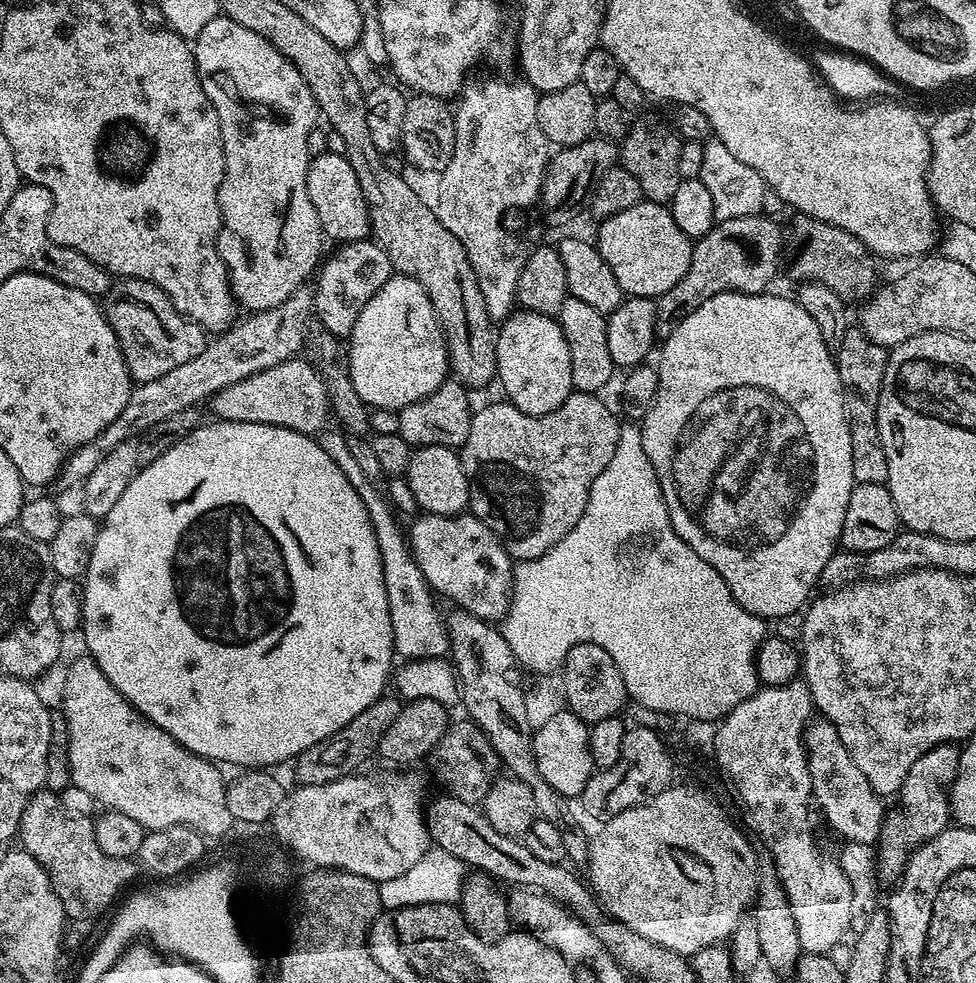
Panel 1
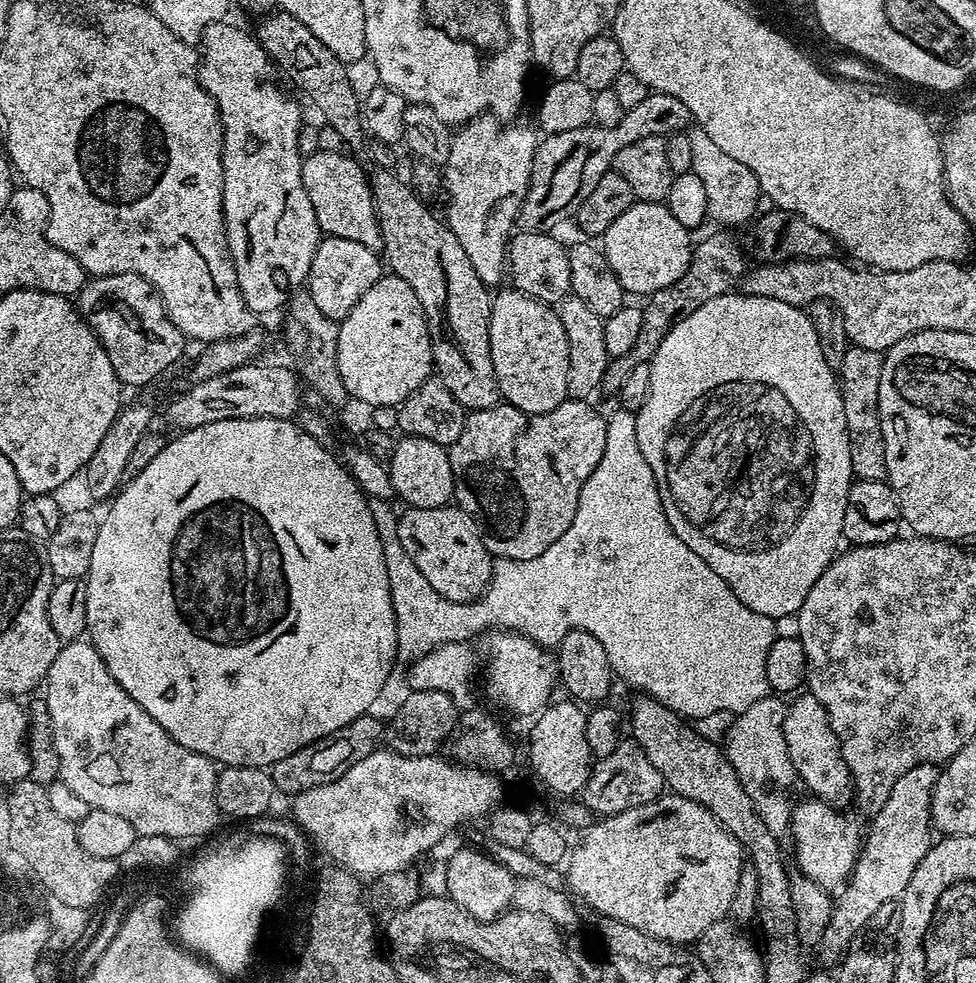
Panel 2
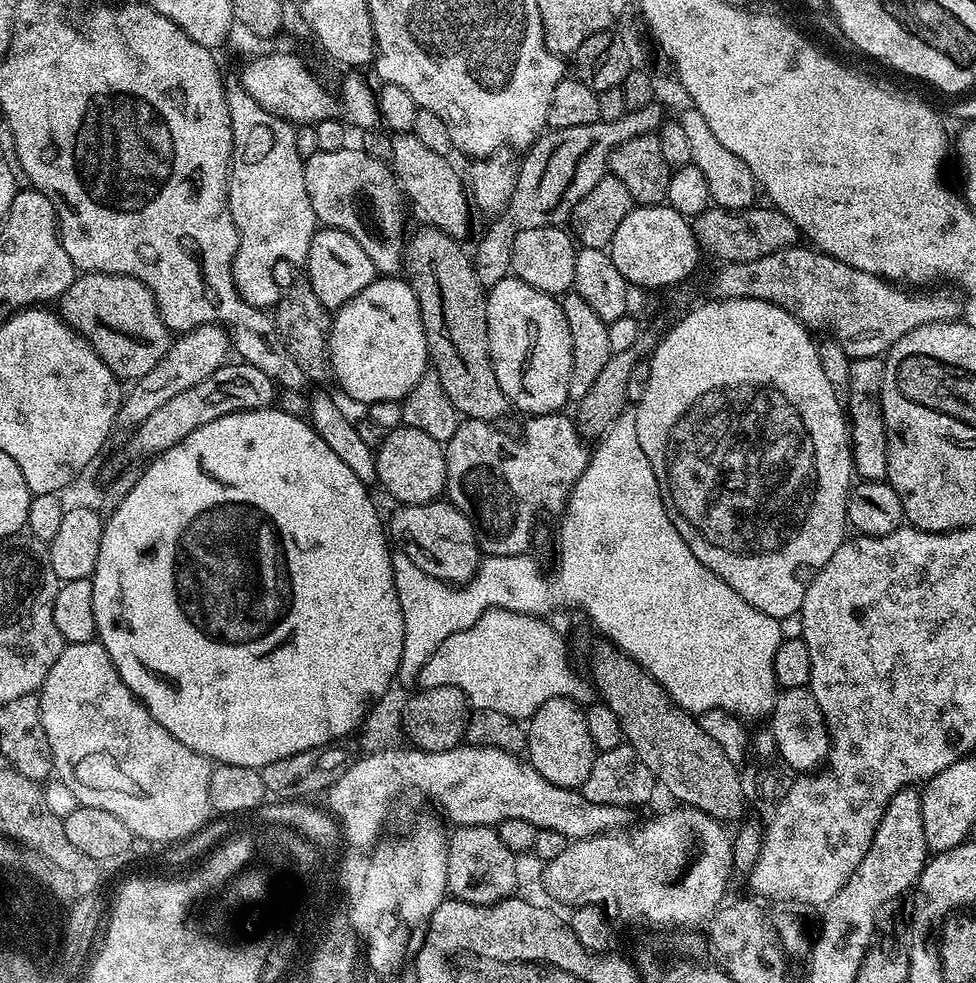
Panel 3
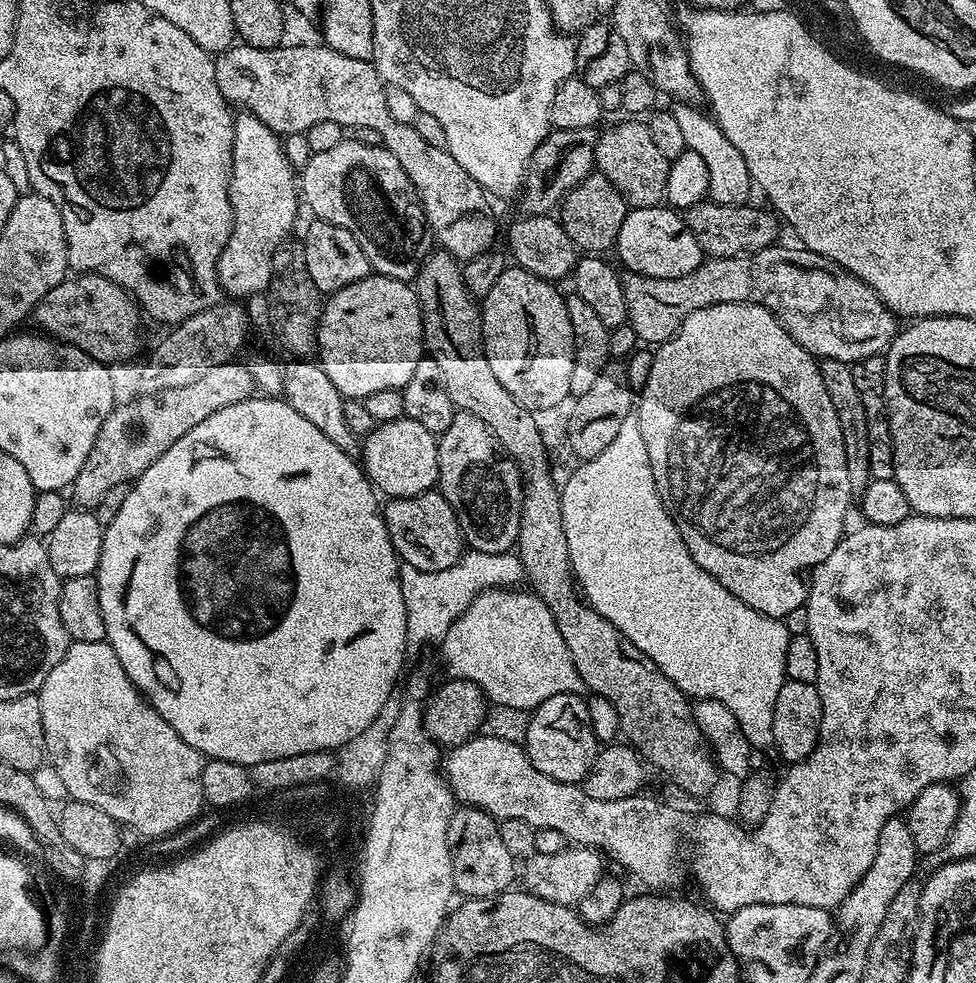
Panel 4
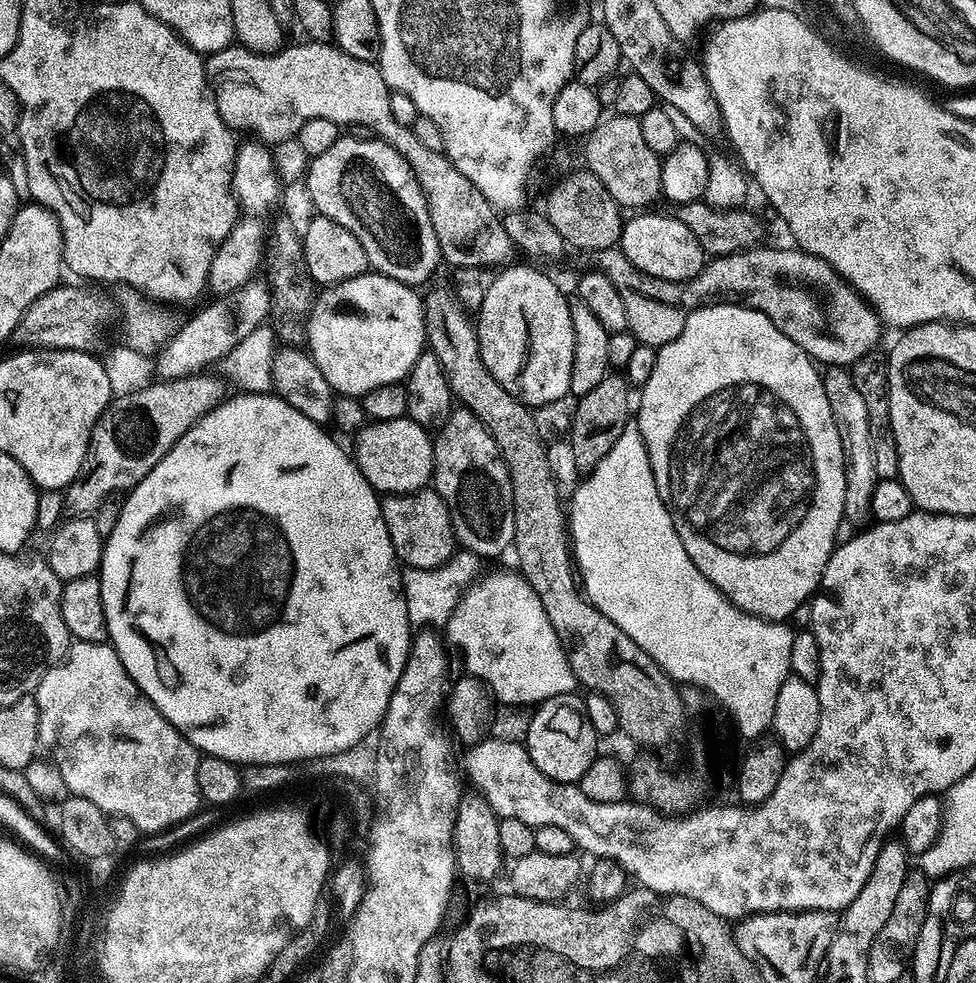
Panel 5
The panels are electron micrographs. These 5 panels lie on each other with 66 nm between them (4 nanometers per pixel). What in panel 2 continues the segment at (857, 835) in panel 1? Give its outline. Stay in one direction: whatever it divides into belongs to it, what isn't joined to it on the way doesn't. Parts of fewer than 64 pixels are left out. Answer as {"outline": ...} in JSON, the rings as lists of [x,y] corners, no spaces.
{"outline":[[[811,693],[801,694],[803,695],[797,695],[794,698],[797,699],[785,707],[783,718],[783,737],[786,738],[787,753],[795,768],[797,779],[812,791],[809,793],[831,804],[850,800],[854,790],[852,775],[842,758],[841,743],[830,726],[825,708]]]}

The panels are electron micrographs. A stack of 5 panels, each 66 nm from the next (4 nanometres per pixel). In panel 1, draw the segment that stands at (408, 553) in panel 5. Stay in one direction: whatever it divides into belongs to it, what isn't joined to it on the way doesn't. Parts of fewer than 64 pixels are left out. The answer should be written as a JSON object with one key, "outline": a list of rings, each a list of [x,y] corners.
{"outline":[[[420,514],[412,521],[412,529],[407,529],[406,539],[412,556],[433,593],[453,600],[457,609],[480,620],[499,621],[506,612],[514,571],[514,561],[500,539],[477,516],[471,514]]]}

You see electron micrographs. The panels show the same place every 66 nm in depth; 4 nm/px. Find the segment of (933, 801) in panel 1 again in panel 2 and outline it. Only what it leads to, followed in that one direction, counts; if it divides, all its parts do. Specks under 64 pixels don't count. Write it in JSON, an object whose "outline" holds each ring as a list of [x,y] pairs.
{"outline":[[[919,764],[914,766],[914,770],[906,770],[906,774],[902,774],[902,778],[894,782],[890,798],[886,798],[886,802],[882,802],[882,806],[871,817],[872,825],[866,828],[866,835],[860,846],[860,856],[856,859],[856,865],[852,867],[851,876],[839,889],[840,897],[838,895],[835,897],[832,913],[826,922],[826,930],[820,936],[818,951],[822,959],[839,961],[851,947],[852,941],[861,935],[871,915],[884,904],[903,896],[910,878],[914,878],[918,862],[926,858],[934,843],[932,795],[939,777],[940,768],[935,764]]]}

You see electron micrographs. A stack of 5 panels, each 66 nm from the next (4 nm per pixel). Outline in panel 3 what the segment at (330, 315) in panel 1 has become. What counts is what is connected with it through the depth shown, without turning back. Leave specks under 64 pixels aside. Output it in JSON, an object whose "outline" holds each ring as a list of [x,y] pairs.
{"outline":[[[323,226],[317,227],[314,238],[310,242],[307,268],[306,283],[313,288],[318,301],[327,310],[335,310],[350,302],[350,298],[366,290],[366,286],[370,286],[378,276],[374,262],[370,262],[370,254],[366,254],[362,246],[358,246],[358,242],[350,233]]]}

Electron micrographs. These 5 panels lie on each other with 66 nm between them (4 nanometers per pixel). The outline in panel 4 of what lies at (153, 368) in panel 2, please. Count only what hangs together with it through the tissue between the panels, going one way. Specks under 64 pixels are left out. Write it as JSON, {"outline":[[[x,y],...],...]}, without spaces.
{"outline":[[[93,272],[73,275],[54,286],[46,298],[36,303],[34,320],[35,316],[40,323],[41,333],[82,350],[105,366],[130,359],[140,348],[140,336],[136,333],[136,327],[140,324],[142,312],[132,293],[116,281]]]}

